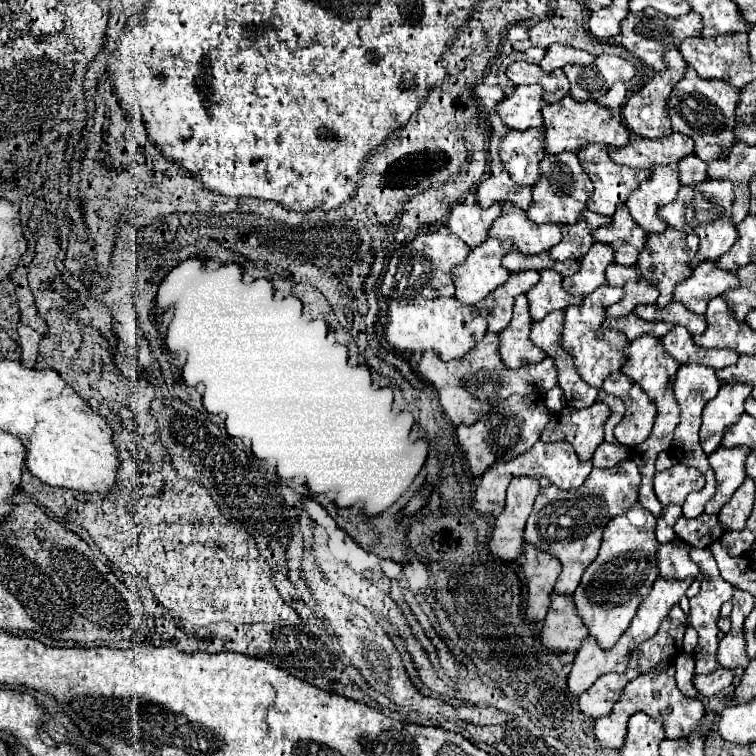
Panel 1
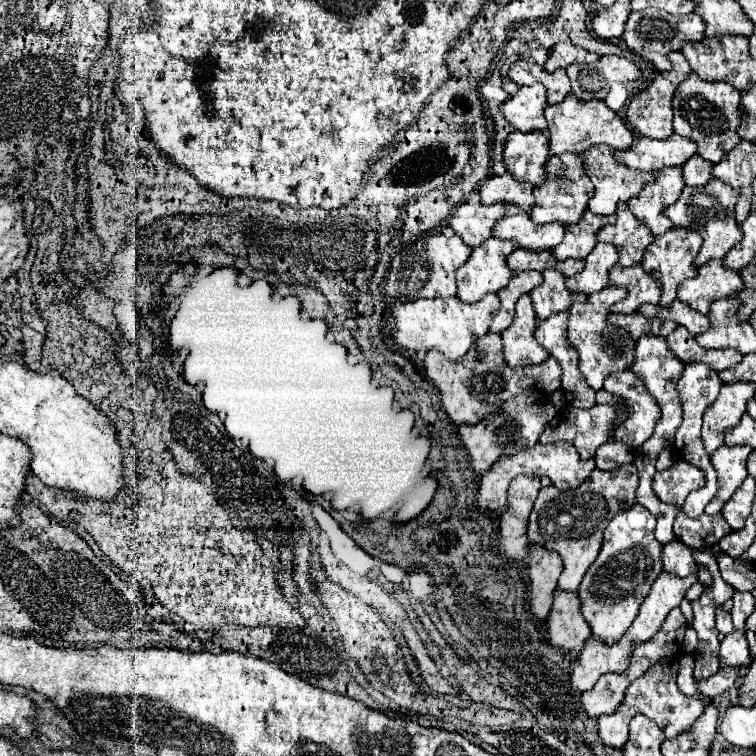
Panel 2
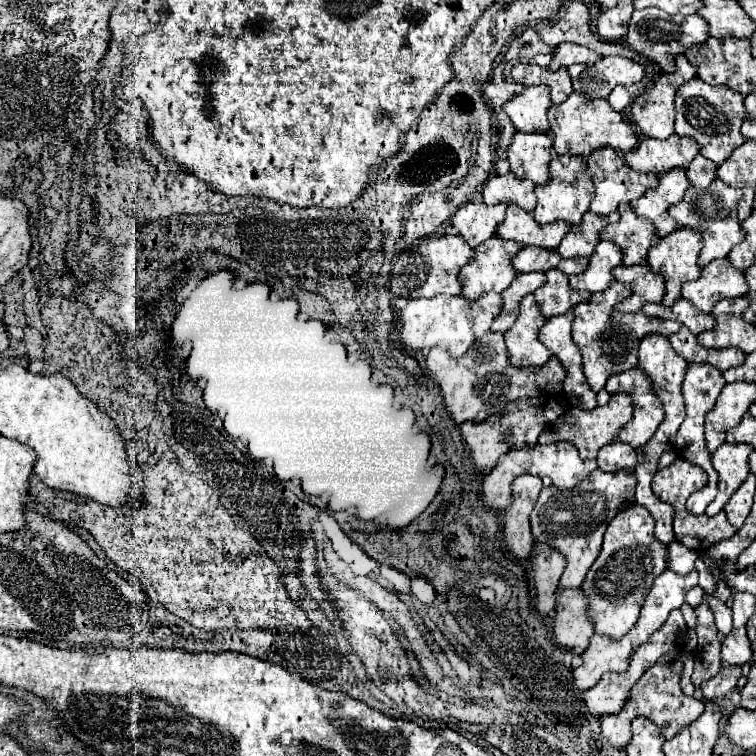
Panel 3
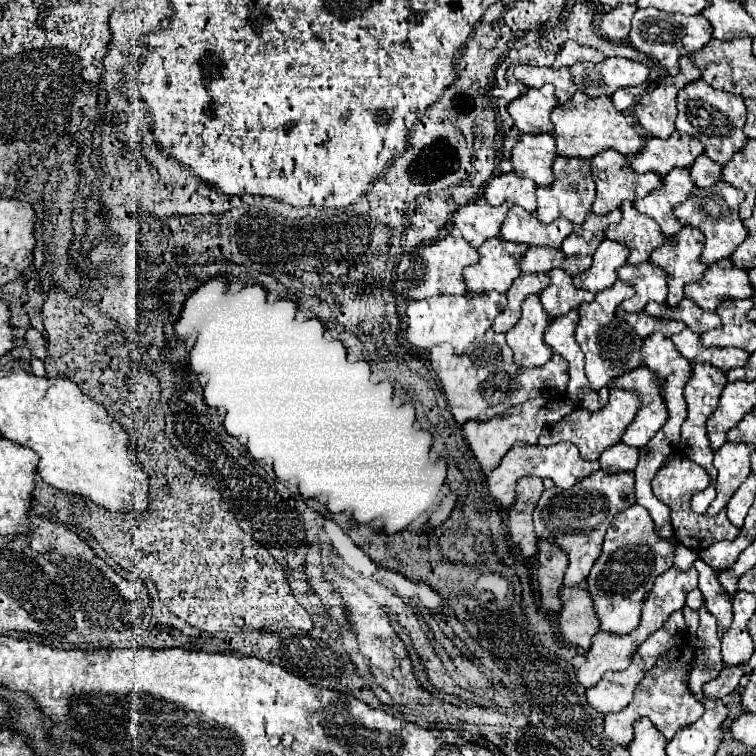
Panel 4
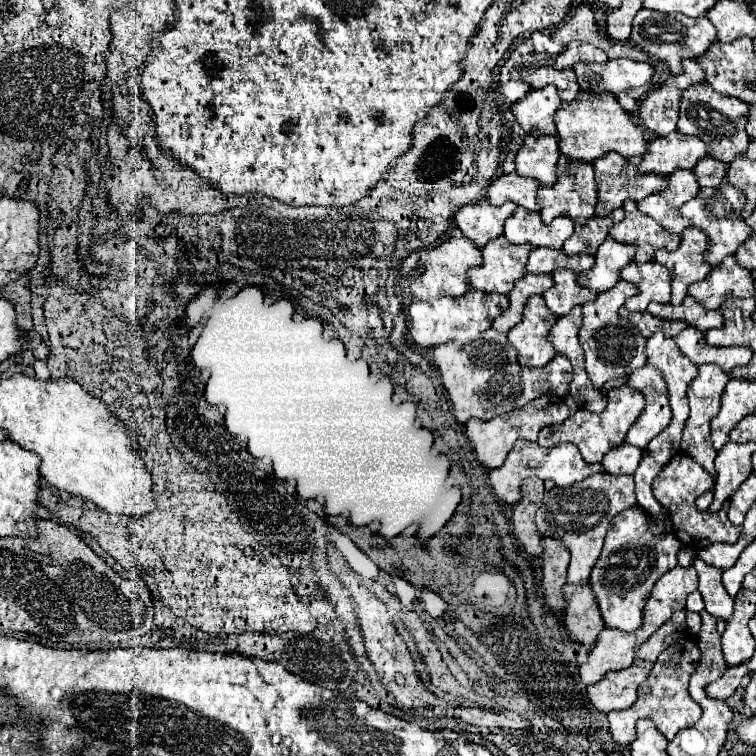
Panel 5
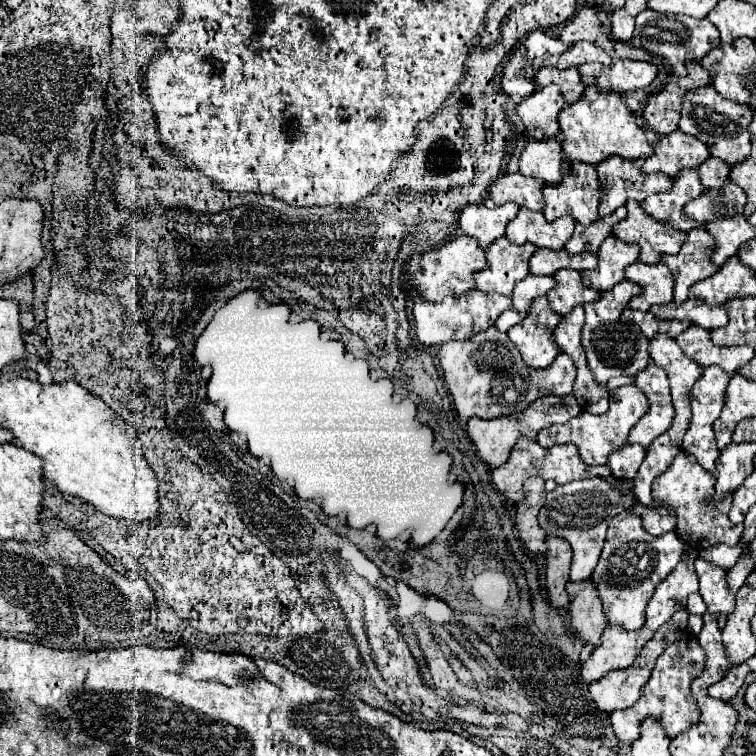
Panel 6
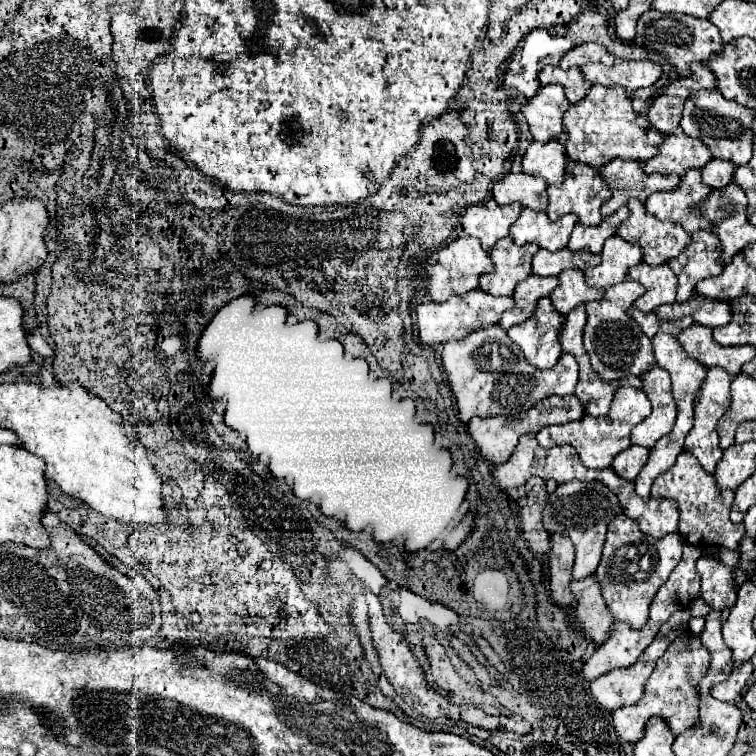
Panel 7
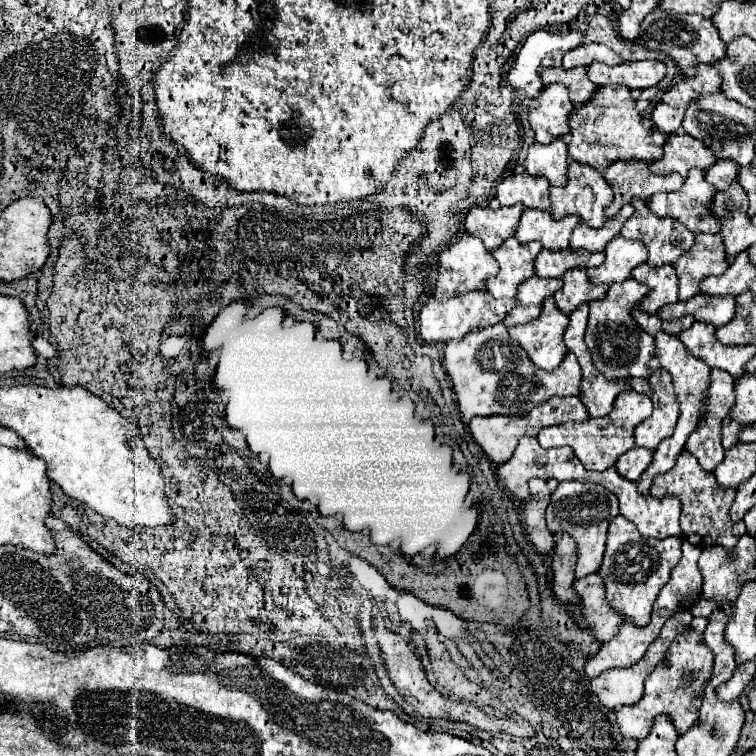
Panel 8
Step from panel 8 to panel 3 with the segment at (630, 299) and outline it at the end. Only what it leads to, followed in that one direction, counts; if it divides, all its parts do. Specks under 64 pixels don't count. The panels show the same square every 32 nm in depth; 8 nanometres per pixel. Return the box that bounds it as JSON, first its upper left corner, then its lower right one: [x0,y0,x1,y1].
[572,282,638,392]

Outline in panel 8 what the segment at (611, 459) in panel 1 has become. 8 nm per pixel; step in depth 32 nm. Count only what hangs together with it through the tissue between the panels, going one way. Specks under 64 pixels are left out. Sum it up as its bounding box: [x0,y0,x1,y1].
[614,446,652,480]

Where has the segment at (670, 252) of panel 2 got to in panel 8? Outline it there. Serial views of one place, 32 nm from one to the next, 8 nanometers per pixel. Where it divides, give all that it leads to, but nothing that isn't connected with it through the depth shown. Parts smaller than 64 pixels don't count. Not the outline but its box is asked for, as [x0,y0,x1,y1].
[672,232,728,302]

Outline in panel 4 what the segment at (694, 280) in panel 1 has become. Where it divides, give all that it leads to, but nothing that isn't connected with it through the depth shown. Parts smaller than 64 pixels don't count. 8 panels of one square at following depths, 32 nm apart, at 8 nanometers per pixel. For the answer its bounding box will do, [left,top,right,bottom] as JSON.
[684,258,752,312]

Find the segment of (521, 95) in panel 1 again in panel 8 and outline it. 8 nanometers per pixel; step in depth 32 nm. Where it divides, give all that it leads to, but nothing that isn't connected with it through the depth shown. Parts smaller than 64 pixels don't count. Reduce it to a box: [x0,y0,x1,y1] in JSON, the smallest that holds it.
[528,84,574,144]

